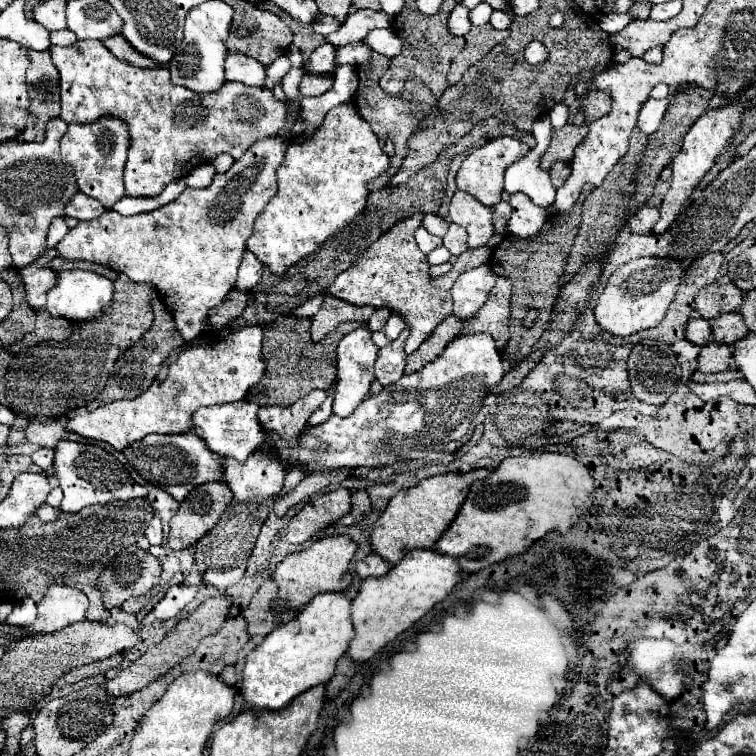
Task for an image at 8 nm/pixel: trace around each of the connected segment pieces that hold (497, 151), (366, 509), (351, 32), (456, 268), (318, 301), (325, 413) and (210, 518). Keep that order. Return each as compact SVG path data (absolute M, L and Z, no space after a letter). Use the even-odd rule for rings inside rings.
M495 138L489 140L487 144L483 144L481 148L473 150L461 164L459 172L457 172L457 188L463 192L469 192L471 196L475 196L481 204L485 206L495 206L501 200L501 192L503 192L503 174L505 170L519 158L529 154L529 146L523 144L521 140L515 138Z
M365 490L353 492L353 512L355 514L369 514L371 512L371 500Z
M357 10L351 12L347 22L339 28L339 32L333 32L327 36L327 42L335 46L343 46L349 42L359 42L367 36L369 30L373 28L391 28L393 18L387 16L385 12L375 12L375 10Z
M413 214L401 220L399 224L395 224L389 232L381 236L381 240L373 242L351 268L343 270L327 290L331 296L337 296L345 302L351 302L357 306L371 304L375 308L387 306L395 314L403 316L409 330L409 338L405 342L405 354L409 354L411 350L417 350L419 344L435 330L435 326L453 312L449 290L451 290L451 284L457 280L457 276L485 264L491 256L491 250L487 246L463 252L445 276L439 276L439 278L431 276L431 280L427 280L427 270L431 266L427 262L427 256L417 248L417 242L413 238L417 226L421 224L421 218L423 218L421 214Z
M317 294L317 296L313 296L311 300L307 300L303 306L299 306L299 308L295 308L293 312L295 312L295 316L315 316L317 314L317 310L319 310L319 306L323 304L323 294Z
M329 394L327 398L325 398L325 402L311 414L311 418L309 418L309 424L321 424L321 422L325 422L329 416L331 416L331 406L333 406L333 396Z
M209 482L209 484L203 484L203 486L197 486L179 506L179 510L175 512L175 516L171 518L171 532L169 532L169 538L167 538L167 546L171 550L183 550L183 548L189 548L189 546L195 546L197 540L201 536L205 536L213 524L219 522L221 514L225 512L225 508L231 504L233 500L233 492L231 488L227 488L225 482Z

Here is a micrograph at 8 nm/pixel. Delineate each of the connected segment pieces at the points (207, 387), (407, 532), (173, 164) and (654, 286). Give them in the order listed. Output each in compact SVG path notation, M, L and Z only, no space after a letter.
M245 326L241 330L209 330L199 344L191 350L183 350L169 366L169 376L159 384L153 382L135 400L119 400L99 406L93 412L75 414L67 430L77 432L91 440L103 440L115 446L115 450L127 448L133 440L143 440L147 434L183 434L191 430L191 414L201 406L213 406L223 402L243 400L251 386L265 376L265 360L261 352L263 328Z
M485 468L471 470L467 474L441 474L441 476L425 478L413 488L401 490L389 500L385 512L373 524L373 532L371 532L373 552L383 560L387 560L389 564L397 564L409 550L433 548L437 538L455 518L461 502L469 492L469 486L475 480L483 480L487 476L489 476L489 470Z
M83 40L71 46L51 46L53 64L61 74L61 118L67 124L93 122L101 116L119 116L129 124L131 146L125 164L125 196L159 196L163 188L187 176L195 166L211 162L215 156L227 152L235 160L241 158L251 144L267 136L287 136L287 100L277 100L269 88L245 86L239 82L225 82L215 94L195 94L189 88L169 82L165 68L135 68L111 56L111 50L97 40Z
M637 258L623 264L611 274L595 304L597 324L613 336L629 336L643 328L657 326L663 320L683 274L679 264L669 258Z

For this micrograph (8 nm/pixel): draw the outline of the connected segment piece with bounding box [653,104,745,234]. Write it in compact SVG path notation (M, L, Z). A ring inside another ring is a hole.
M729 104L725 108L719 110L707 110L705 116L701 116L691 130L687 132L687 136L683 138L683 146L679 150L679 154L673 158L673 180L671 180L671 188L663 198L663 204L659 208L661 218L659 222L653 226L653 234L663 234L669 230L669 226L677 220L685 200L691 198L691 190L697 186L697 182L705 176L705 172L713 166L713 160L727 148L729 138L741 128L741 114L743 114L743 106L741 104Z

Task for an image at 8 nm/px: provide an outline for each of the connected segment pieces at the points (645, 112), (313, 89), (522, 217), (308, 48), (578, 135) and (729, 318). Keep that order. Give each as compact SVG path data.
M671 96L663 98L663 100L647 100L639 112L639 122L637 126L645 132L651 134L659 128L659 122L663 120L663 114L667 110L667 104L671 102Z
M328 73L324 77L305 74L301 84L299 84L299 90L301 90L301 94L305 94L307 97L321 96L333 86L333 76L333 73Z
M513 194L511 196L511 208L513 216L509 220L509 232L517 238L529 238L541 230L541 226L547 220L547 210L539 208L531 202L527 194Z
M275 8L275 10L277 10L277 16L279 16L285 24L289 24L289 28L293 30L295 44L299 42L299 48L301 48L303 58L309 60L309 54L311 54L317 46L321 46L321 44L325 42L325 38L323 38L321 34L315 34L315 32L313 32L313 22L301 24L301 22L297 22L291 14L287 14L285 10L281 10L281 8Z
M575 128L573 134L555 134L553 132L553 140L551 140L551 146L547 148L547 152L541 156L539 164L543 170L551 170L551 166L557 162L557 160L571 160L573 158L573 152L577 148L577 144L585 138L587 134L587 128Z
M737 312L717 316L715 320L711 320L711 328L713 328L713 338L721 344L733 344L735 340L747 336L747 332L749 332L745 328L743 316Z

